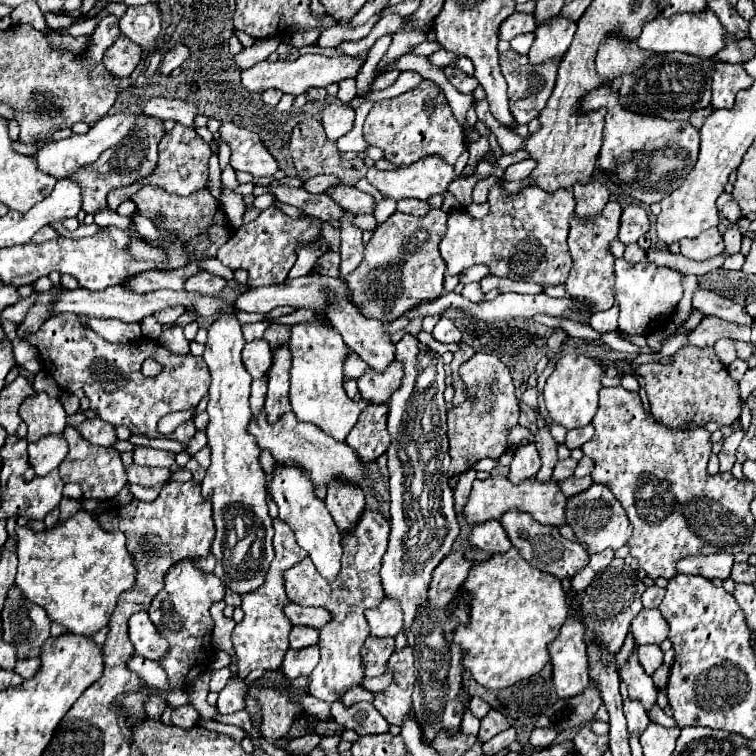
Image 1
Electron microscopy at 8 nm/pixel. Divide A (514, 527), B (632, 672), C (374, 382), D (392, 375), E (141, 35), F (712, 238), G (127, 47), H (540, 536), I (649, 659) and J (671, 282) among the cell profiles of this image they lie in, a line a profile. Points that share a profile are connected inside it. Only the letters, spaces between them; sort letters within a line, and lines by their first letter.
A H
B
C D
E
F
G
I
J

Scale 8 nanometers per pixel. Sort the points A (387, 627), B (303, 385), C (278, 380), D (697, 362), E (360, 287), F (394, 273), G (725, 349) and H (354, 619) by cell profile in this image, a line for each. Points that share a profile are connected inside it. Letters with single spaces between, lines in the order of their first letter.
A
B
C
D
E F
G
H

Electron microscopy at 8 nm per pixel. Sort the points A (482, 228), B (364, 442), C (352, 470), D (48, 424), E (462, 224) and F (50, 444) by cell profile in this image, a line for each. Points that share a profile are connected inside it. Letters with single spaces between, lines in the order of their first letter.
A E
B
C
D
F

